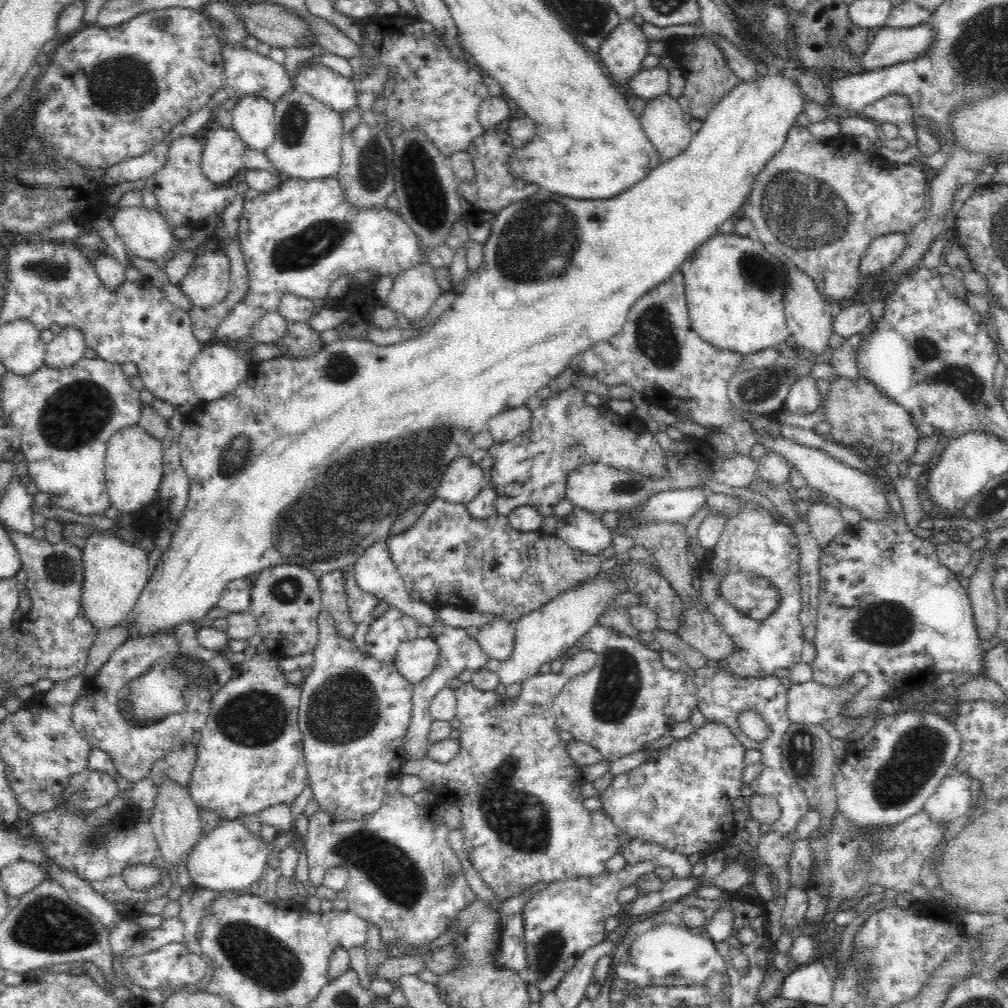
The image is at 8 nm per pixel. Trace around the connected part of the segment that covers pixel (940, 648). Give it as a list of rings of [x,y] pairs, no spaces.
[[[890,510],[884,520],[878,520],[878,522],[862,520],[854,527],[854,530],[840,532],[826,548],[821,549],[819,558],[817,627],[815,637],[813,638],[816,656],[810,664],[813,670],[813,681],[824,686],[842,686],[858,671],[867,672],[869,676],[868,682],[862,688],[859,688],[845,704],[840,720],[849,718],[858,719],[861,716],[868,717],[878,709],[880,702],[884,698],[903,701],[905,697],[911,694],[911,691],[921,689],[925,684],[932,683],[935,676],[939,675],[940,672],[965,672],[972,677],[981,675],[988,678],[986,669],[984,669],[984,663],[982,663],[982,654],[989,652],[990,647],[987,643],[980,643],[980,639],[978,639],[978,631],[976,631],[976,623],[974,623],[970,597],[967,590],[960,585],[956,573],[942,565],[938,555],[936,555],[937,544],[948,541],[953,534],[945,530],[934,530],[932,533],[921,533],[912,530],[907,526],[905,518],[898,516],[898,514]]]

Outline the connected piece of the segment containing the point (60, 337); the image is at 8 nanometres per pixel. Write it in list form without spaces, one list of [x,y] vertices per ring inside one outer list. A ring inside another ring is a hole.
[[[74,325],[55,330],[55,337],[47,344],[44,366],[70,368],[84,357],[84,333]]]

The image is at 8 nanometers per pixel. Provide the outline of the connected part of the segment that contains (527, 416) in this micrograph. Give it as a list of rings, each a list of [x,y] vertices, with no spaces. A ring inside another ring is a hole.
[[[522,405],[493,416],[487,421],[486,427],[488,427],[494,443],[504,443],[520,433],[526,433],[530,428],[531,420],[532,411],[526,405]]]

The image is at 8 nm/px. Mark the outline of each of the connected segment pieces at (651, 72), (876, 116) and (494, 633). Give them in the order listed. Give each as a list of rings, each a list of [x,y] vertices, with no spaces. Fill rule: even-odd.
[[[659,65],[640,69],[630,80],[625,90],[643,99],[668,93],[668,69]]]
[[[888,94],[880,100],[864,107],[860,111],[866,119],[875,120],[875,123],[888,122],[900,126],[913,118],[910,101],[900,94]]]
[[[496,618],[482,624],[478,627],[475,641],[489,658],[499,661],[510,658],[515,641],[513,621]]]

